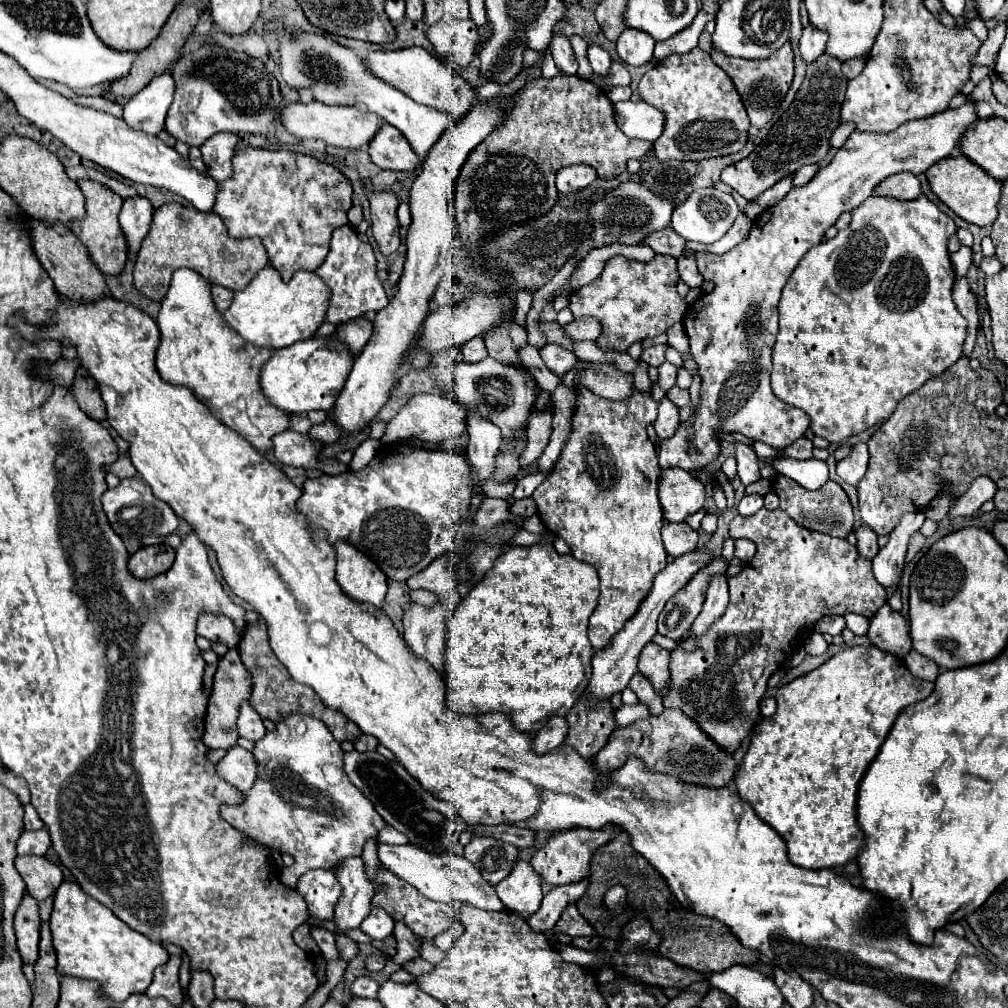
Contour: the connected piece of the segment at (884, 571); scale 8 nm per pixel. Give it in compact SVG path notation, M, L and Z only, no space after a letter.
M920 511L904 513L898 521L898 525L892 529L888 543L878 551L878 555L872 559L874 577L882 587L898 587L900 571L904 565L904 555L908 549L910 537L922 527L924 515Z

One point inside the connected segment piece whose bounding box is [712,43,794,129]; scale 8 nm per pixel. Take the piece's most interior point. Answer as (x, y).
(762, 86)

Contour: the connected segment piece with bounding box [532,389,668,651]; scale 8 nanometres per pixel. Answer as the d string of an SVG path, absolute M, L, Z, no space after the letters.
M586 389L578 391L578 405L572 421L572 435L560 453L560 459L552 475L534 491L534 501L538 505L540 519L544 525L570 545L570 555L578 561L596 567L600 577L600 597L598 607L590 615L588 639L594 651L602 651L610 645L612 637L632 619L640 603L648 597L654 577L666 565L666 551L660 539L662 527L662 507L658 501L658 457L654 443L646 435L646 425L656 419L658 403L650 393L642 395L634 391L628 401L608 401L592 395Z

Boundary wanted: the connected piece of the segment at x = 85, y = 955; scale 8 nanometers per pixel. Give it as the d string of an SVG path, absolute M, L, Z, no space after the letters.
M64 881L54 895L50 931L54 933L58 973L98 981L100 997L112 999L114 1003L122 1003L134 993L144 993L154 969L168 961L168 951L162 945L132 931L124 921L116 919L108 907L96 903L80 885L70 881Z

